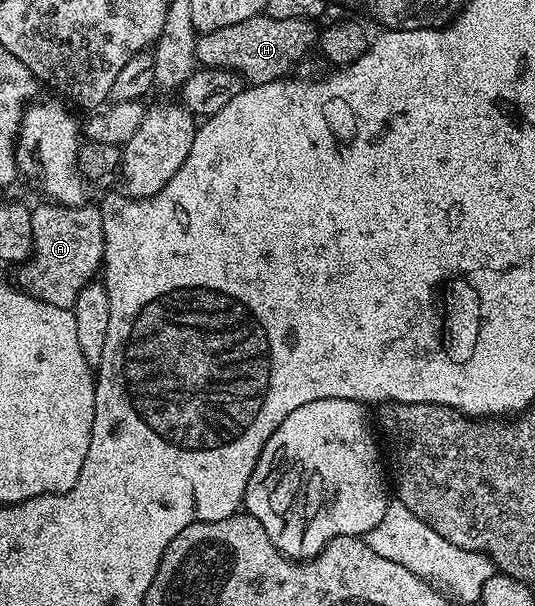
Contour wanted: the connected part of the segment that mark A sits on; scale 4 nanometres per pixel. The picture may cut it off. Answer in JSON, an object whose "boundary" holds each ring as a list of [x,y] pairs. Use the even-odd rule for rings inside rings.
{"boundary":[[[50,201],[44,204],[32,210],[33,249],[30,259],[18,268],[17,283],[35,299],[71,309],[77,301],[77,293],[100,274],[105,263],[102,213],[95,205],[63,207]]]}

